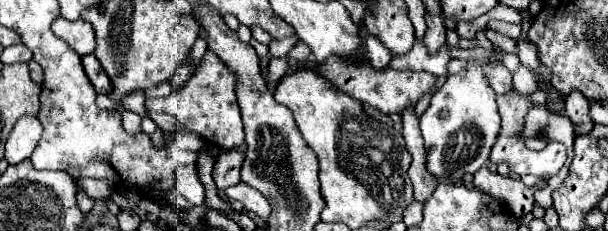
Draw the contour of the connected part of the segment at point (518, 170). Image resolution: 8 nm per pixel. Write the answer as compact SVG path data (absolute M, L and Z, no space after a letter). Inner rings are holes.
M520 67L516 73L514 73L514 79L512 79L512 93L508 95L498 95L496 103L498 103L498 111L500 111L500 117L502 117L502 129L498 133L498 139L496 139L496 145L492 147L492 153L490 153L490 161L496 163L496 165L502 165L506 163L510 167L512 173L516 175L538 175L538 177L550 177L550 175L556 175L560 171L560 167L564 165L566 161L566 147L556 143L556 157L552 157L552 147L546 147L542 151L532 151L524 145L524 137L522 137L522 131L524 131L524 119L526 119L526 113L528 109L534 107L530 95L538 89L536 85L536 75L526 69L526 67Z

